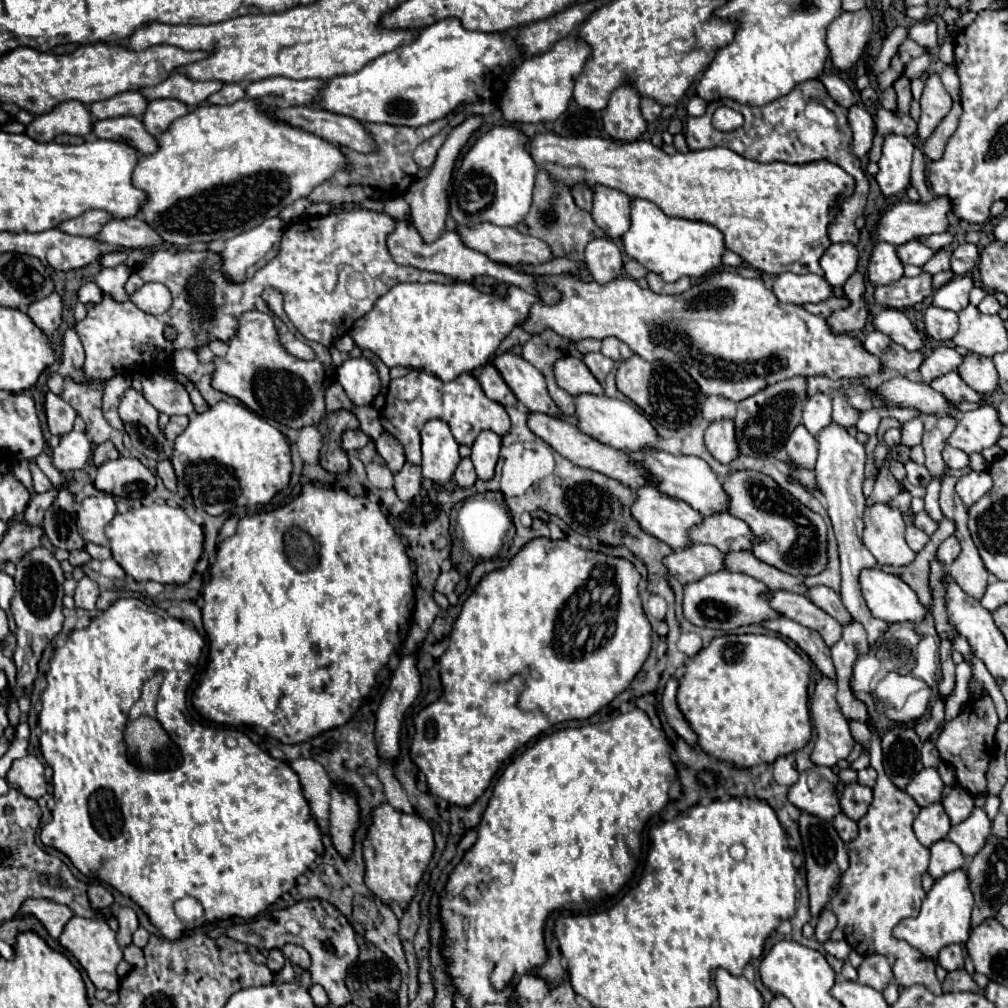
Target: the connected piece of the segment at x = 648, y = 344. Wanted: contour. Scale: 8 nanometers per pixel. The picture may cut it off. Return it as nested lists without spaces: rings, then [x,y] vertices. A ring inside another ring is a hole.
[[[713,272],[707,274],[703,280],[695,282],[689,288],[689,304],[687,294],[677,296],[663,296],[655,294],[649,288],[643,290],[633,278],[617,278],[605,286],[597,282],[581,282],[573,276],[545,276],[549,286],[561,290],[563,300],[555,306],[545,306],[543,302],[531,308],[529,318],[523,322],[525,330],[531,334],[539,334],[545,328],[553,328],[557,334],[569,340],[583,340],[583,338],[607,338],[615,336],[623,340],[637,356],[645,358],[647,362],[653,360],[667,360],[677,362],[683,366],[693,380],[701,386],[701,390],[711,394],[723,394],[729,400],[741,402],[765,386],[771,386],[781,380],[789,380],[795,376],[827,376],[831,380],[855,380],[879,374],[883,364],[877,356],[869,354],[857,336],[849,334],[835,334],[827,320],[807,312],[803,306],[781,304],[777,296],[765,286],[761,278],[743,278],[737,272]],[[669,330],[677,334],[685,334],[687,338],[669,338]]]

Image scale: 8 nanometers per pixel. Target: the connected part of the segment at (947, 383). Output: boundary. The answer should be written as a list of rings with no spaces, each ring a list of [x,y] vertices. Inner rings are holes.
[[[947,372],[947,374],[931,380],[929,386],[935,388],[937,392],[941,392],[941,394],[943,394],[947,400],[951,400],[953,404],[965,402],[965,400],[967,400],[967,402],[977,402],[977,400],[983,398],[981,394],[977,394],[975,390],[971,390],[971,388],[961,380],[961,376],[959,376],[957,372]]]

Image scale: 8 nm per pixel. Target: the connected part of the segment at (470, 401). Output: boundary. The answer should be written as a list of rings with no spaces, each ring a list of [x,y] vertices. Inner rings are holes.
[[[411,370],[407,376],[391,380],[385,408],[381,410],[381,424],[389,430],[405,448],[405,456],[413,464],[421,464],[421,438],[419,430],[431,418],[445,420],[451,426],[451,432],[459,444],[471,446],[481,430],[493,430],[503,436],[509,432],[509,416],[499,402],[493,402],[485,396],[481,384],[471,374],[461,374],[451,382],[441,382],[437,376]]]

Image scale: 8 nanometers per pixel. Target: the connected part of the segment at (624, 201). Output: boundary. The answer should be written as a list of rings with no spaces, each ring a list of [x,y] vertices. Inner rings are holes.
[[[593,186],[593,208],[591,216],[595,224],[605,230],[605,234],[613,240],[621,238],[629,228],[629,202],[631,198],[615,188]]]

